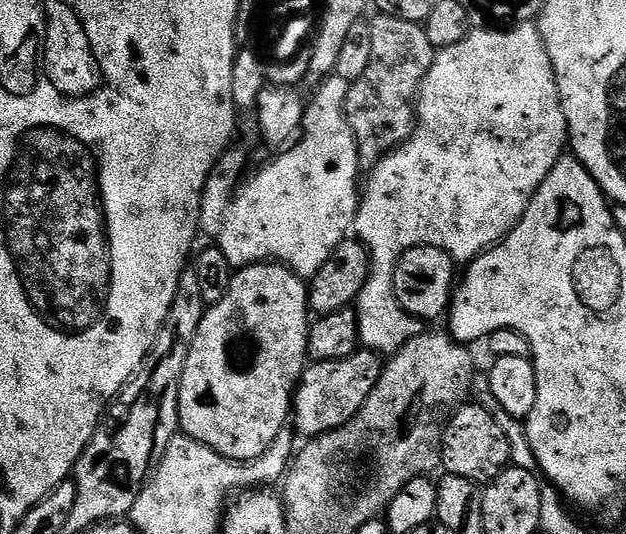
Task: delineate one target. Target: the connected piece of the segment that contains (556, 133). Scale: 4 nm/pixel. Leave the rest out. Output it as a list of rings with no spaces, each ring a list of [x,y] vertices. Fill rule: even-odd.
[[[524,22],[521,26],[511,26],[507,30],[474,29],[463,40],[459,40],[459,44],[451,44],[451,48],[443,48],[434,53],[431,68],[423,80],[421,91],[417,94],[413,134],[402,146],[379,159],[376,166],[368,171],[369,183],[366,186],[364,183],[363,193],[357,203],[357,219],[353,221],[353,230],[357,241],[362,242],[369,252],[367,284],[363,286],[363,292],[359,292],[355,303],[359,336],[361,337],[360,345],[364,349],[371,350],[374,354],[392,356],[403,349],[412,338],[423,332],[422,323],[418,319],[412,318],[398,304],[395,296],[395,268],[399,264],[403,252],[416,246],[434,246],[451,255],[454,263],[468,264],[477,255],[485,253],[489,247],[502,242],[523,216],[523,212],[528,208],[529,202],[543,184],[543,180],[547,180],[547,176],[555,168],[555,164],[561,161],[566,153],[568,140],[569,129],[561,107],[561,97],[557,91],[557,77],[553,71],[551,60],[547,56],[547,48],[541,39],[541,31],[533,22]]]

